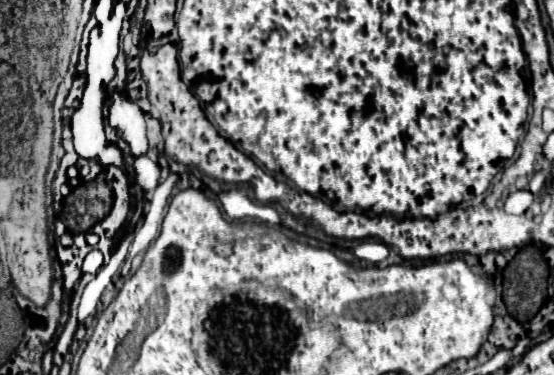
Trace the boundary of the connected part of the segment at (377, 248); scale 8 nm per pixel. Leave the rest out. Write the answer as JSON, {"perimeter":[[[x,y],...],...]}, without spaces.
{"perimeter":[[[363,240],[363,244],[359,246],[355,246],[352,249],[352,253],[359,258],[359,260],[363,260],[363,262],[379,262],[379,260],[383,260],[383,258],[387,258],[389,256],[389,248],[383,244],[383,242],[373,242],[373,240]]]}

